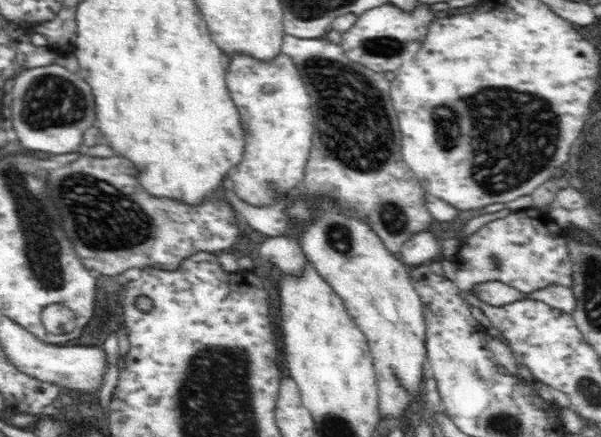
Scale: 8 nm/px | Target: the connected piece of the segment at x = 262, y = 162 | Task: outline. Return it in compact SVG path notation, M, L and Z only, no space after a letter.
M283 52L271 61L259 61L240 53L230 57L226 86L239 110L247 138L241 161L228 175L235 184L235 194L243 202L255 207L273 206L303 181L313 135L311 98L298 66Z

